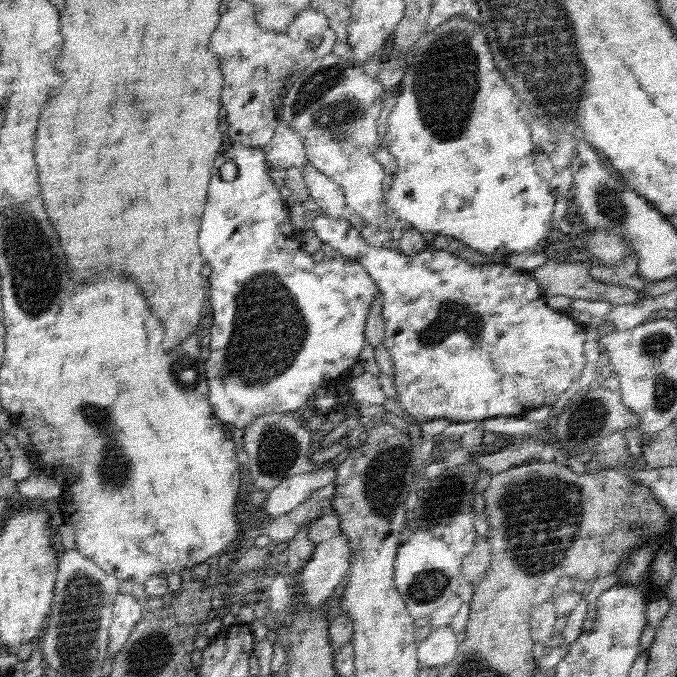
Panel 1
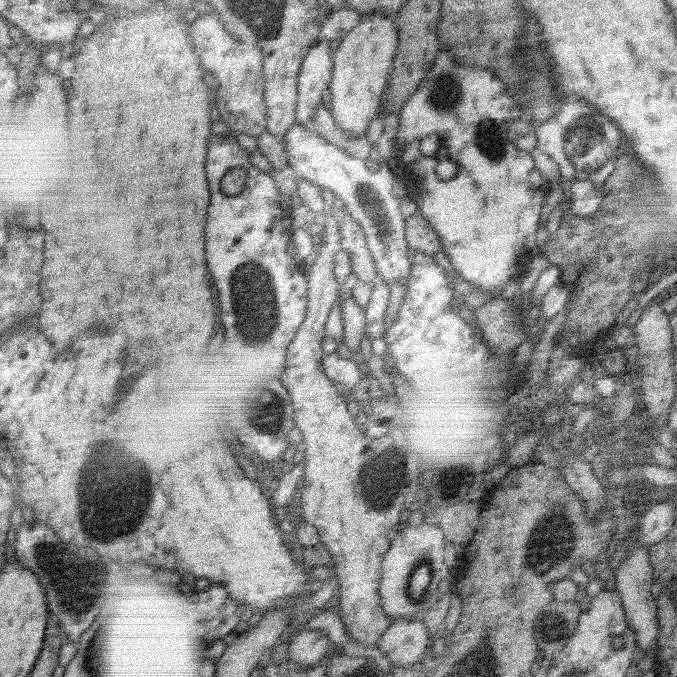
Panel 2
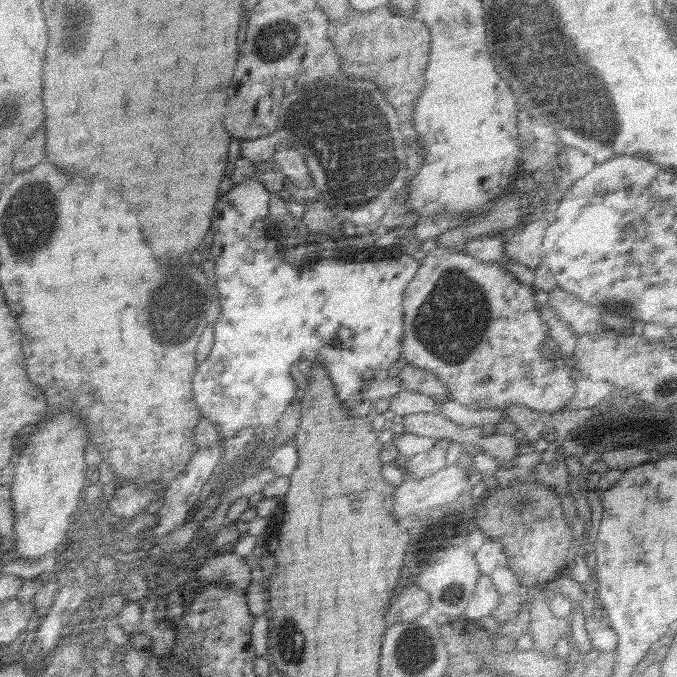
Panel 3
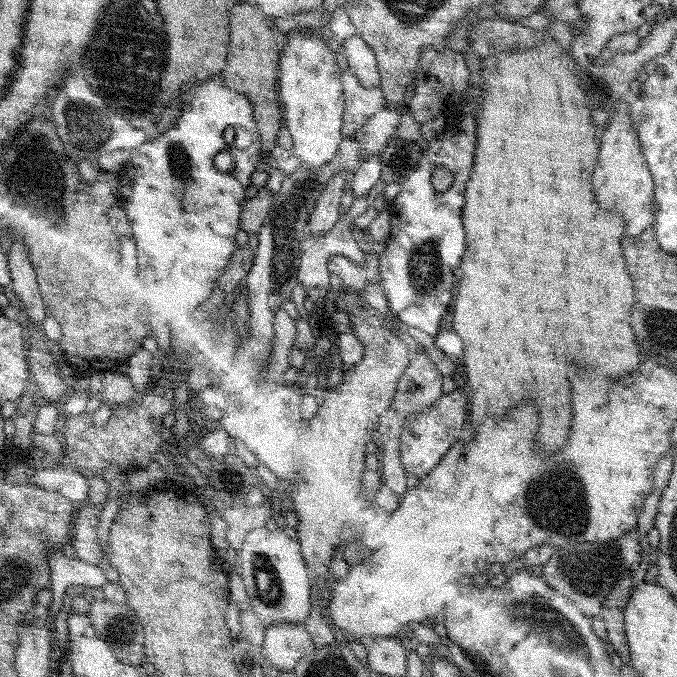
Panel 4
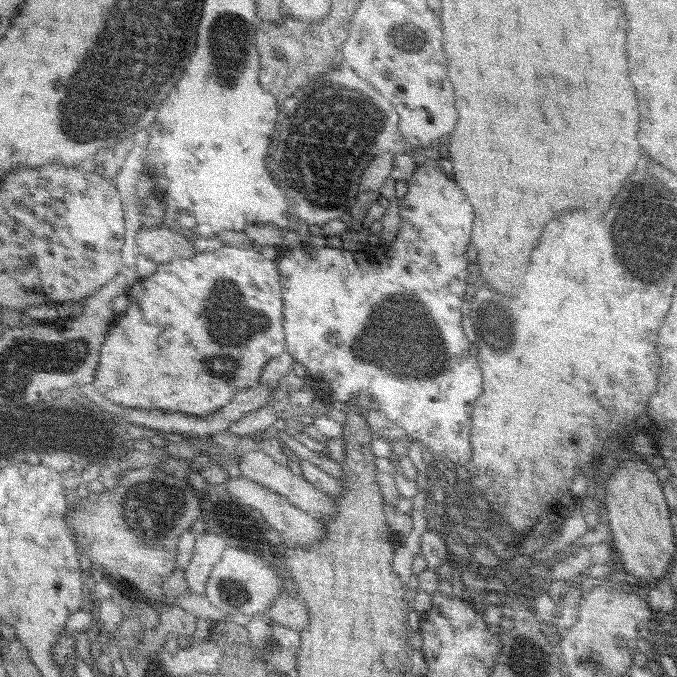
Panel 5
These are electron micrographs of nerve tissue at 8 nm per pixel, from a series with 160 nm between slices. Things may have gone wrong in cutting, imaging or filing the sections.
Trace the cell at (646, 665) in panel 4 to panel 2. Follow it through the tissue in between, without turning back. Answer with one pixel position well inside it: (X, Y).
(13, 631)

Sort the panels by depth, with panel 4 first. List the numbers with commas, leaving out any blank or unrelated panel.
4, 2, 1, 5, 3

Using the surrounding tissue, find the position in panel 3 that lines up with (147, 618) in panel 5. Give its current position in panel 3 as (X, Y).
(529, 618)

